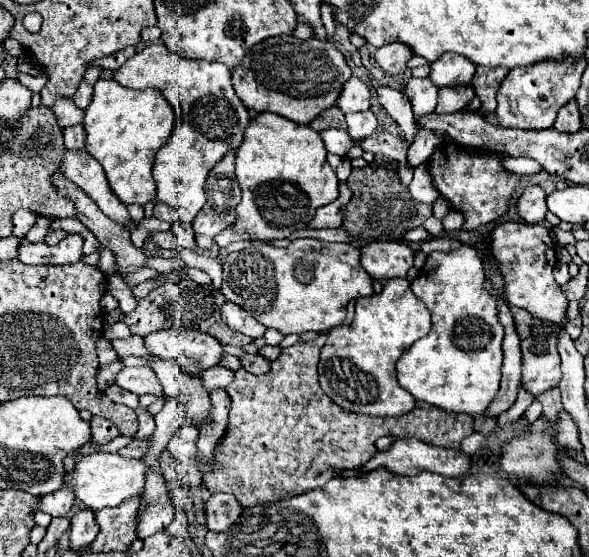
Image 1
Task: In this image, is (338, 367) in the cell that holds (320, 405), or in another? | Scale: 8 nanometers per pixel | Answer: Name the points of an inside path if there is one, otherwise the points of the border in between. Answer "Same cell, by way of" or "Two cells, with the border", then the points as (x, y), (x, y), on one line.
Two cells, with the border (320, 360), (318, 380), (321, 389), (325, 392), (326, 396), (330, 397), (330, 400), (334, 401), (334, 404), (341, 407)

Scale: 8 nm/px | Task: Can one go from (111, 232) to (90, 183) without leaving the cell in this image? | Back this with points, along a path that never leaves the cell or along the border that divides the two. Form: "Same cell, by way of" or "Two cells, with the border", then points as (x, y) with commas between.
Two cells, with the border (61, 172), (67, 179), (73, 181), (77, 187), (80, 187), (91, 197), (97, 204), (97, 207), (107, 217), (124, 225)

